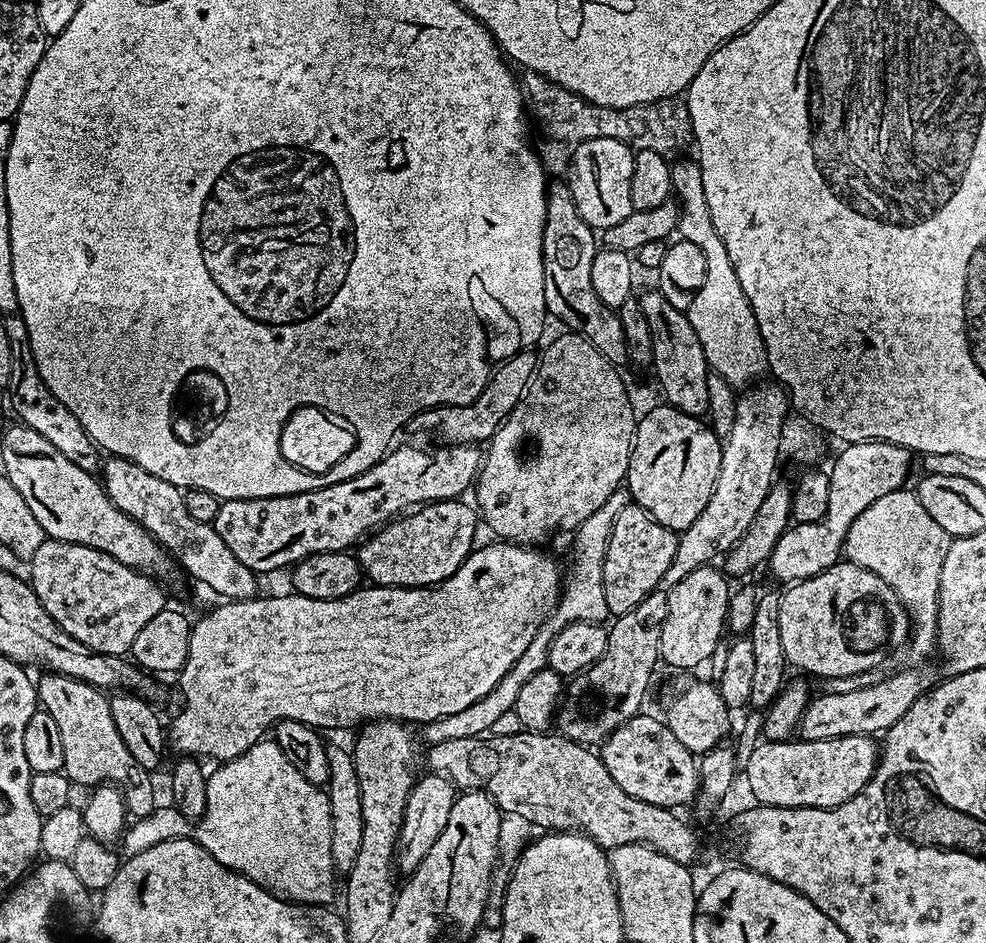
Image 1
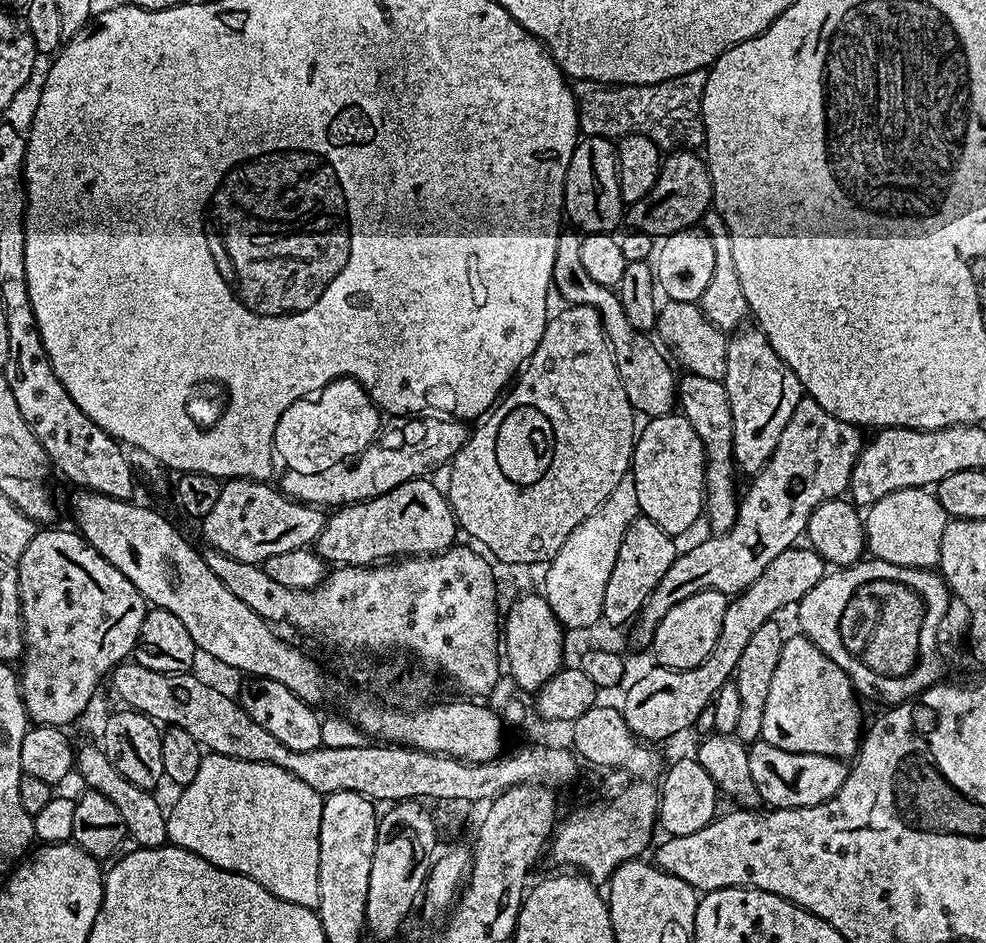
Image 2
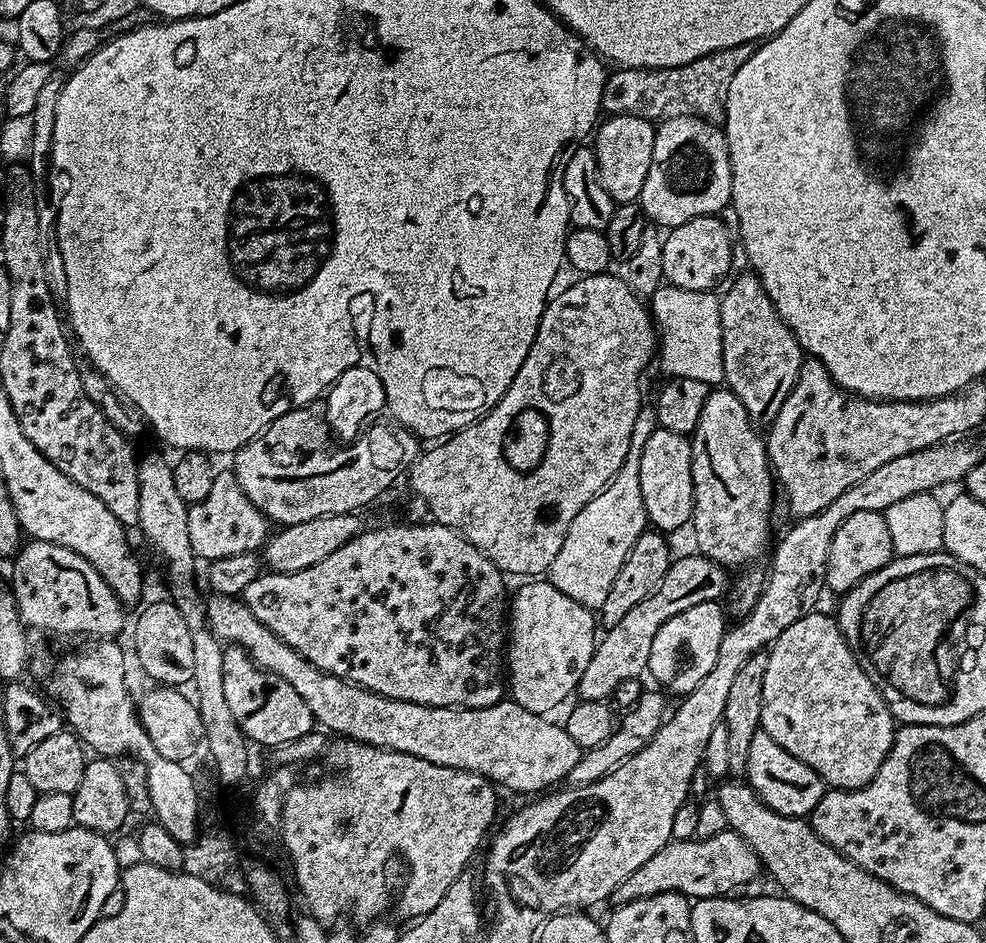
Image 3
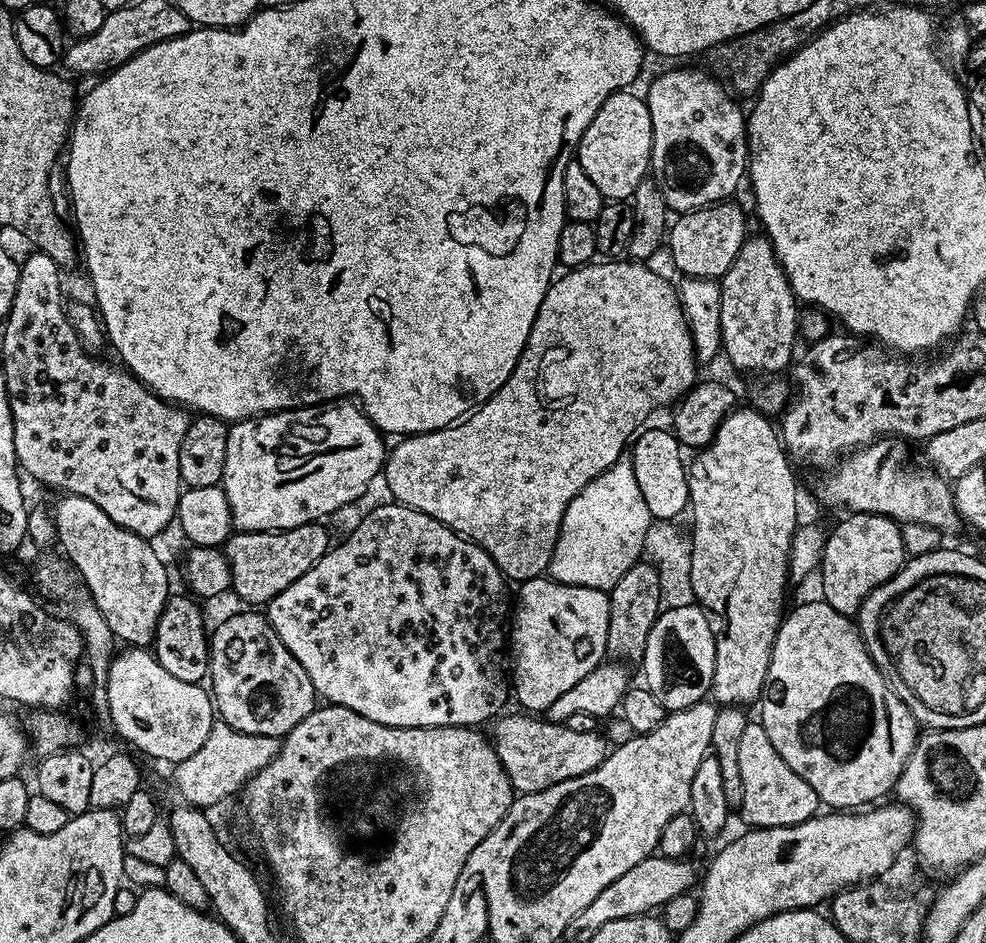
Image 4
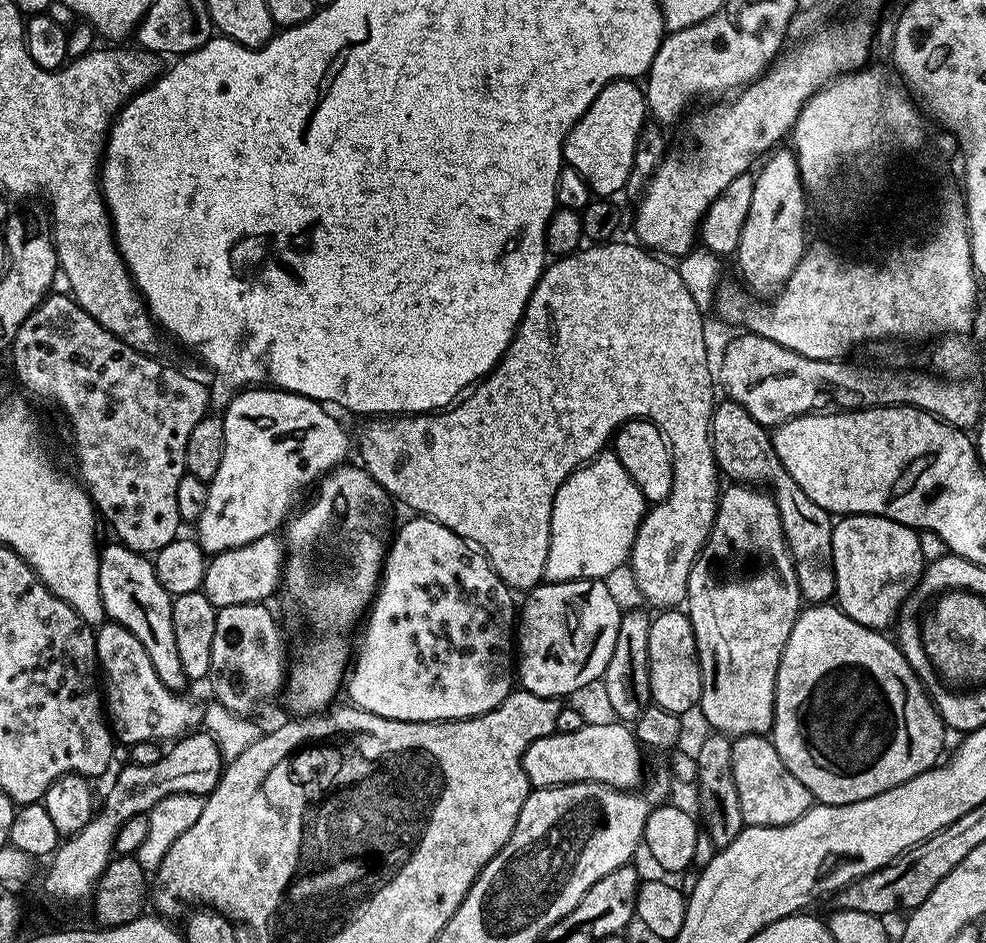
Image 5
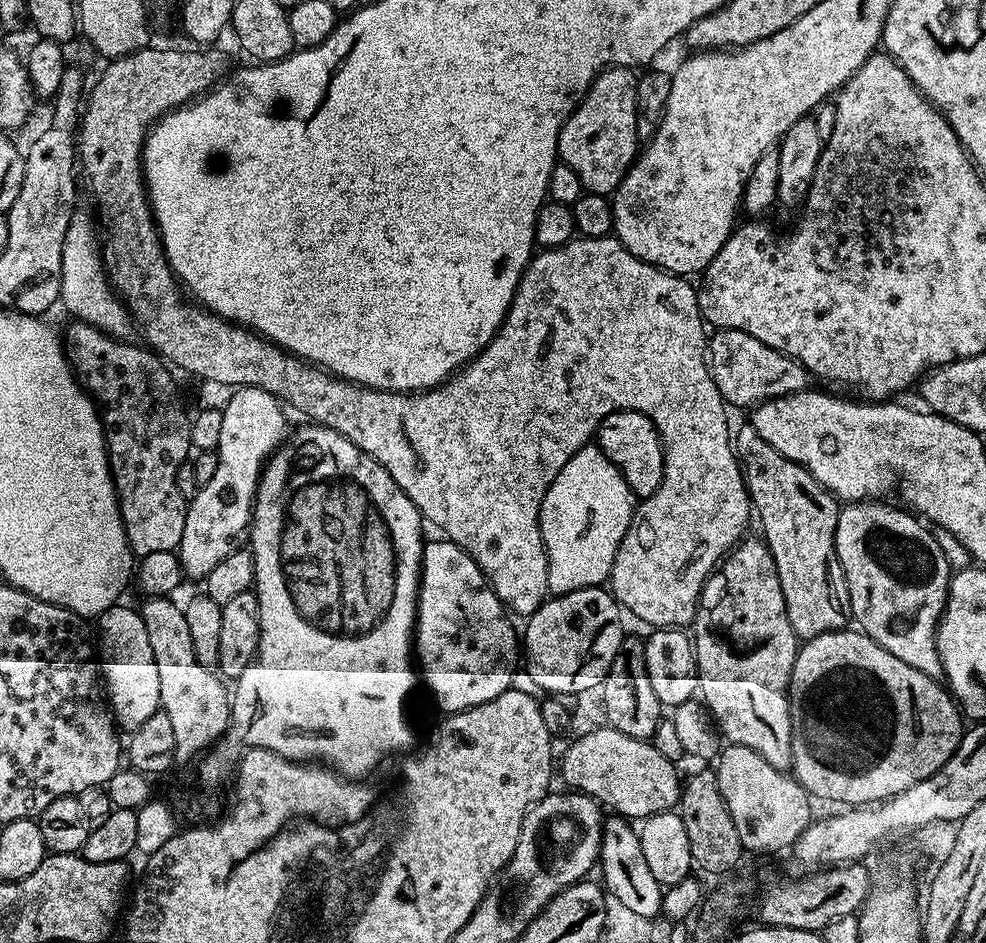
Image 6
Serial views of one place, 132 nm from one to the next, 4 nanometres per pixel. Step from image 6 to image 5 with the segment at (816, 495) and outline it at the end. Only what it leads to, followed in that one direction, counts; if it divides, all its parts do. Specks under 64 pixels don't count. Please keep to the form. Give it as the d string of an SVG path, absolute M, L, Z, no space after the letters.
M724 398L713 407L709 438L716 459L716 467L729 481L745 486L763 486L770 493L772 501L778 506L788 552L796 566L796 577L801 597L809 605L831 601L836 595L836 579L832 565L833 513L826 511L814 498L806 495L806 490L790 478L786 466L778 458L772 445L769 429L754 422L750 414L733 400Z

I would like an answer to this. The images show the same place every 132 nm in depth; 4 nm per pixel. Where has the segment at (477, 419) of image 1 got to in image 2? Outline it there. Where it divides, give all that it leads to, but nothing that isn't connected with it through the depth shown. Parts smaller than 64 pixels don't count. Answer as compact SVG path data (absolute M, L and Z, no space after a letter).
M424 414L419 418L404 418L393 428L385 427L369 448L351 461L347 466L336 465L322 474L298 474L285 471L278 481L278 487L284 495L302 504L313 506L343 506L358 504L386 490L394 490L407 480L427 477L435 468L451 465L452 459L462 450L470 435L465 421L445 418L440 414Z

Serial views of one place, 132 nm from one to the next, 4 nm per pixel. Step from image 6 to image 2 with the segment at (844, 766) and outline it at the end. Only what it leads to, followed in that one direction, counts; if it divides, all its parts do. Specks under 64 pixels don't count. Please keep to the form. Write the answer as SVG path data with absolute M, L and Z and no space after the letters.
M803 634L789 635L782 646L782 658L778 658L778 666L774 669L774 678L770 681L770 694L766 697L766 714L762 717L762 734L761 740L765 740L770 746L778 746L778 750L790 750L798 754L822 754L823 756L833 756L836 760L847 761L849 758L855 757L860 750L862 741L862 724L860 728L860 704L858 693L852 687L852 679L843 672L834 662L830 662L830 658L826 658L826 654L822 654L822 650L818 650L818 646L814 646L814 642L810 642L807 636Z

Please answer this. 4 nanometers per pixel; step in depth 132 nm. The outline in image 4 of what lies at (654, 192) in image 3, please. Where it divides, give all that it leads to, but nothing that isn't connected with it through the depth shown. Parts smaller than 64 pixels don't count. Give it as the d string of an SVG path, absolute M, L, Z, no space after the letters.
M672 68L664 72L646 91L648 109L650 110L650 122L652 123L652 163L650 165L651 175L656 181L658 190L662 190L662 198L666 198L669 209L673 213L683 214L692 212L695 208L704 208L708 204L719 204L727 201L736 192L740 179L745 179L748 171L748 122L745 109L740 109L741 101L735 95L730 94L729 89L711 71L703 72L700 68Z

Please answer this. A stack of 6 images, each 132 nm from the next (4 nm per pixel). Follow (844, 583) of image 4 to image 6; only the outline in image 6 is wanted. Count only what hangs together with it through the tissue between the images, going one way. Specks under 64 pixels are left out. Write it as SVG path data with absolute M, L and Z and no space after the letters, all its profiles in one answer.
M852 502L840 509L840 517L838 518L838 526L836 527L836 553L842 562L842 570L844 571L846 586L848 587L847 607L850 609L851 619L853 616L860 623L857 625L871 640L878 642L878 646L882 646L890 654L894 654L894 658L906 662L906 666L914 666L914 670L936 678L944 672L944 664L940 661L940 655L936 649L936 625L940 623L940 616L944 613L944 609L948 603L950 569L946 562L946 554L942 550L942 546L938 546L935 535L931 531L927 532L923 528L925 525L911 511L905 510L895 503L893 503L894 505L888 503L892 502Z

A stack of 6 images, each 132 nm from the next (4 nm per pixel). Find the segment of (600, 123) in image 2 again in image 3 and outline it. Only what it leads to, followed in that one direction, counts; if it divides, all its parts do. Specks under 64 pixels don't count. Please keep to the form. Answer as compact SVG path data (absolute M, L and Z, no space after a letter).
M752 44L734 46L706 54L702 58L694 58L694 62L686 62L686 66L673 68L617 67L608 73L600 107L608 116L644 116L653 122L676 113L696 113L709 122L715 121L718 102L723 101L730 78L734 78L738 66L750 58L752 49Z

